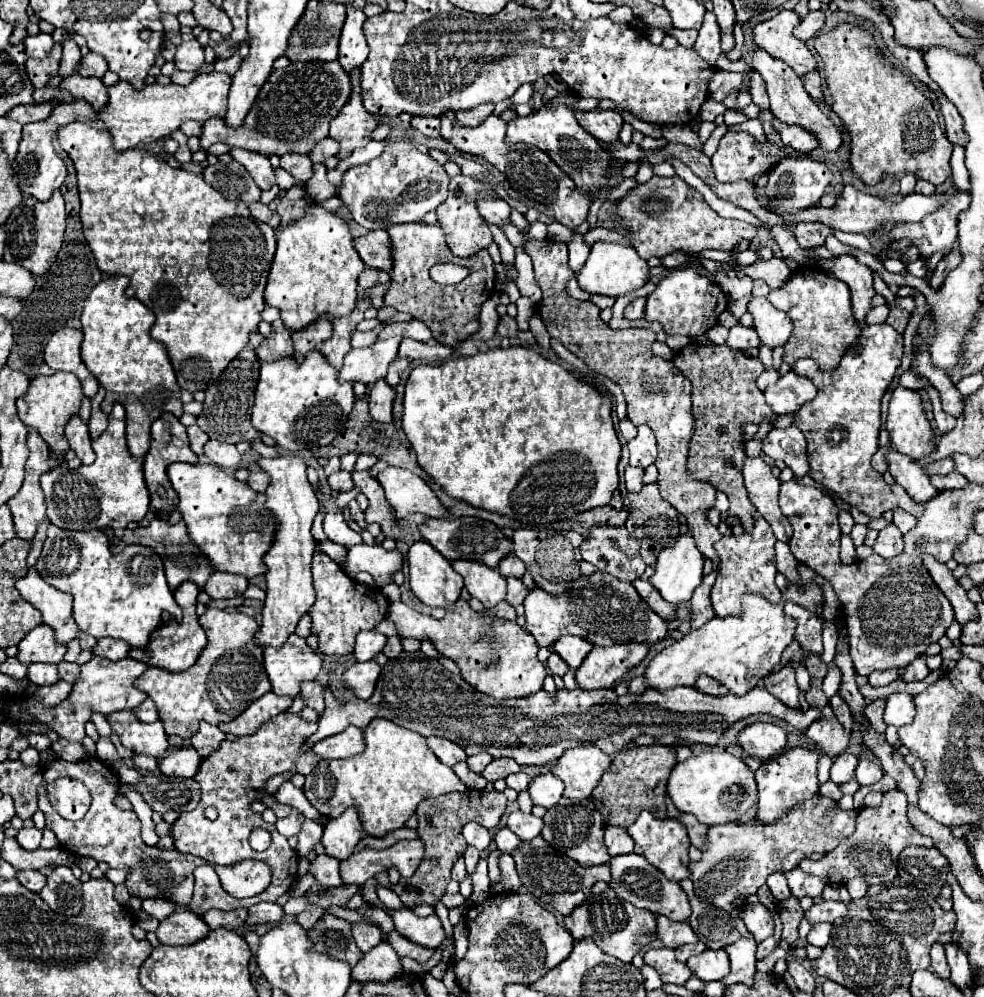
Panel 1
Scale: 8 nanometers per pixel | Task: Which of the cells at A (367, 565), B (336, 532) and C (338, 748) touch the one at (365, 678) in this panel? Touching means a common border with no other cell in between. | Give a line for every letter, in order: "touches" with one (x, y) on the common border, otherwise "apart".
A: apart
B: apart
C: apart

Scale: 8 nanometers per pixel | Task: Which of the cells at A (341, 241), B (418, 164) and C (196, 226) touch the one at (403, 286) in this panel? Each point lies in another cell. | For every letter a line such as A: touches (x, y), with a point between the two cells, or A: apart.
A: apart
B: touches (402, 223)
C: apart

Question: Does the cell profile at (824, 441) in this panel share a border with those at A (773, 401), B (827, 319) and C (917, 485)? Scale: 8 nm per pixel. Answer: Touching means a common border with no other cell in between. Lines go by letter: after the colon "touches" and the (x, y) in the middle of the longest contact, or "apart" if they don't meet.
A: touches (812, 382)
B: touches (828, 369)
C: touches (909, 494)

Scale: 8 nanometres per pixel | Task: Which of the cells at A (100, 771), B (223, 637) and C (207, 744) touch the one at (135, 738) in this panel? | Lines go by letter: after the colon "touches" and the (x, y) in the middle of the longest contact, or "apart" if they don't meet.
A: apart
B: touches (163, 727)
C: apart

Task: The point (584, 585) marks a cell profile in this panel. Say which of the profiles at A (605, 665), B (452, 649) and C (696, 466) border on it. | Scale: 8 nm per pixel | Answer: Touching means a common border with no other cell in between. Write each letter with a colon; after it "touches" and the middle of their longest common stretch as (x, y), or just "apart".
A: touches (622, 643)
B: touches (533, 637)
C: apart

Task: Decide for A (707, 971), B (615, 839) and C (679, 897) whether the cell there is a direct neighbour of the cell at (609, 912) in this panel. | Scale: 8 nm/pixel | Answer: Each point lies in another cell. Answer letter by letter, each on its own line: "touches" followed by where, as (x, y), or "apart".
A: apart
B: apart
C: touches (631, 902)

